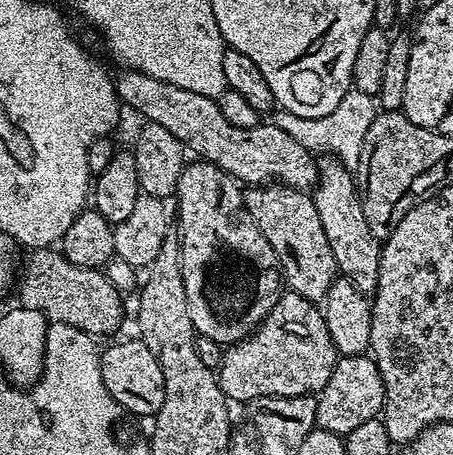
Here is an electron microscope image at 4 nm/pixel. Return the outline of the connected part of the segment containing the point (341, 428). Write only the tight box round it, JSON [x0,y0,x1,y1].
[316,354,386,437]

